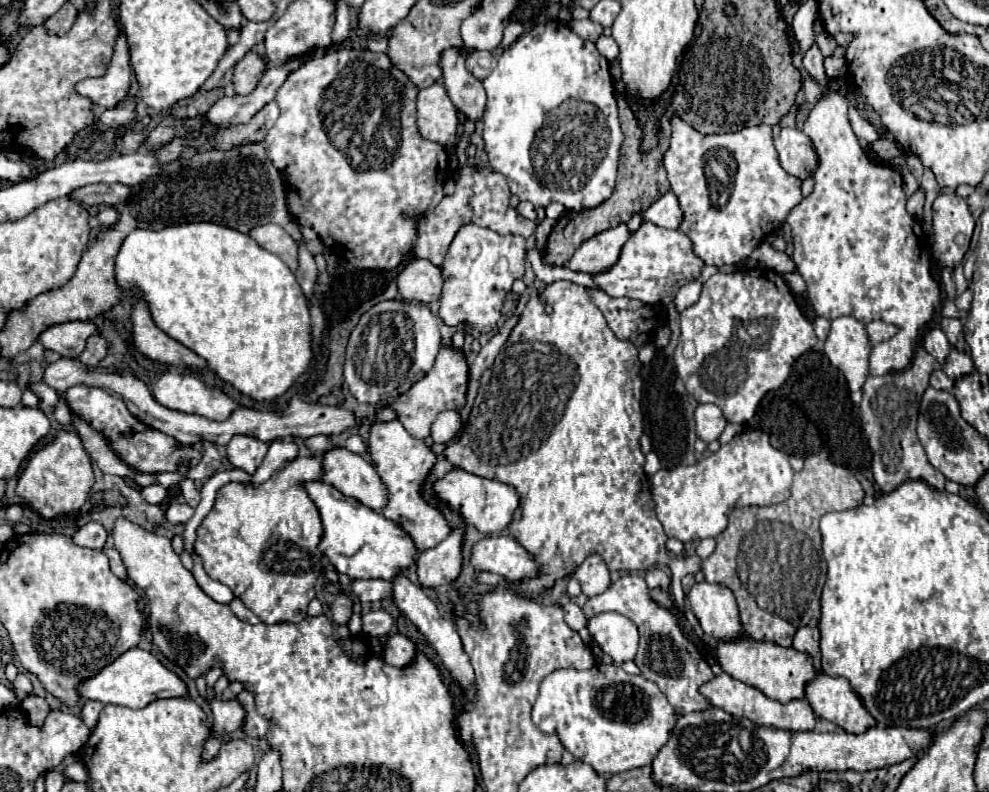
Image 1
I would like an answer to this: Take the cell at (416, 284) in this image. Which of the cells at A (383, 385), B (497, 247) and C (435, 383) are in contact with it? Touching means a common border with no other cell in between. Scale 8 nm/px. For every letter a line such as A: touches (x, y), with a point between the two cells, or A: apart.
A: touches (413, 301)
B: touches (442, 284)
C: apart

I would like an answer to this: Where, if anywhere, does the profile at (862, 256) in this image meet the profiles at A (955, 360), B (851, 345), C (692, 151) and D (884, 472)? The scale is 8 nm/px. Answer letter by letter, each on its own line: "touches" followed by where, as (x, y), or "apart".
A: apart
B: touches (849, 315)
C: touches (792, 208)
D: touches (899, 369)

